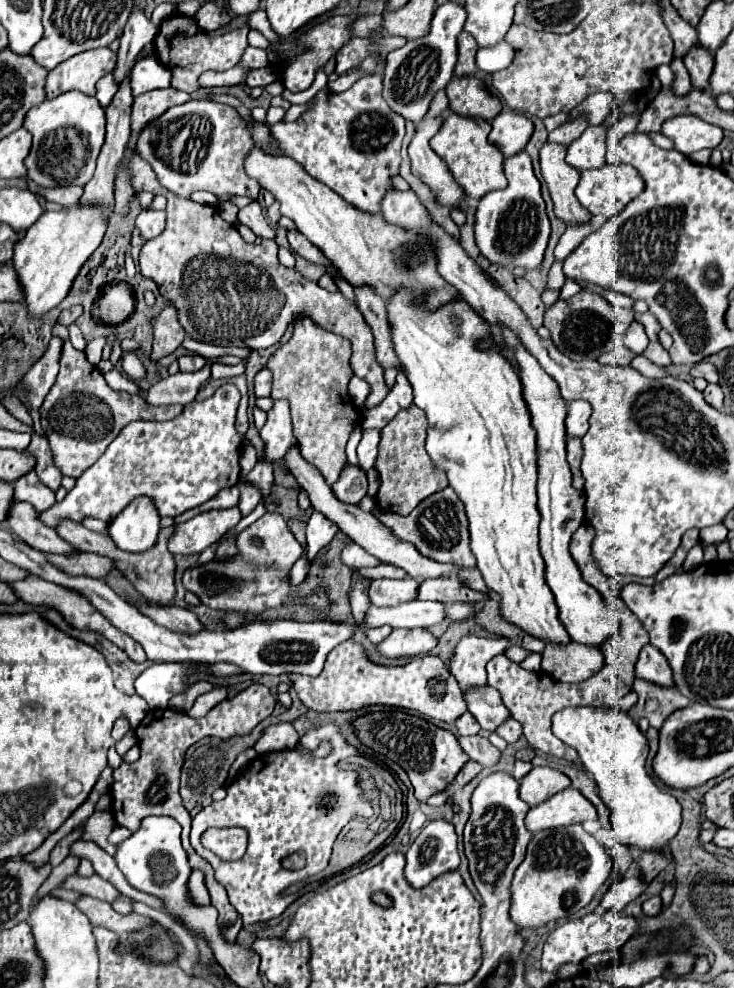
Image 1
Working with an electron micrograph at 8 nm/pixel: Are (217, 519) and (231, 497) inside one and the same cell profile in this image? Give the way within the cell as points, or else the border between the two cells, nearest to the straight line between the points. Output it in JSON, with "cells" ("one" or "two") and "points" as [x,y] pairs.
{"cells":"two","points":[[176,525],[187,522],[187,520],[195,518],[195,516],[203,512],[209,512],[209,510],[225,510],[225,508],[238,506]]}

